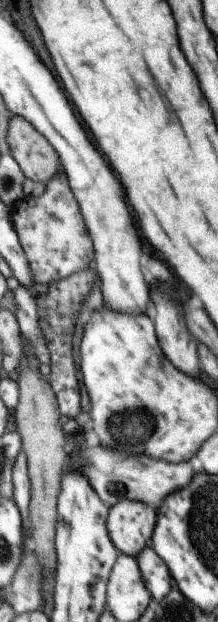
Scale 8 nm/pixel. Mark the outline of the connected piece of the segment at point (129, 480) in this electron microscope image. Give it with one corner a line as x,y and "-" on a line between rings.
84,442
78,448
74,447
68,454
68,460
70,465
84,474
93,491
108,507
113,507
120,499
139,500
157,507
166,495
186,486
190,482
190,476
194,476
188,461
169,463
146,455
131,455
124,451
110,450
100,443
90,446

